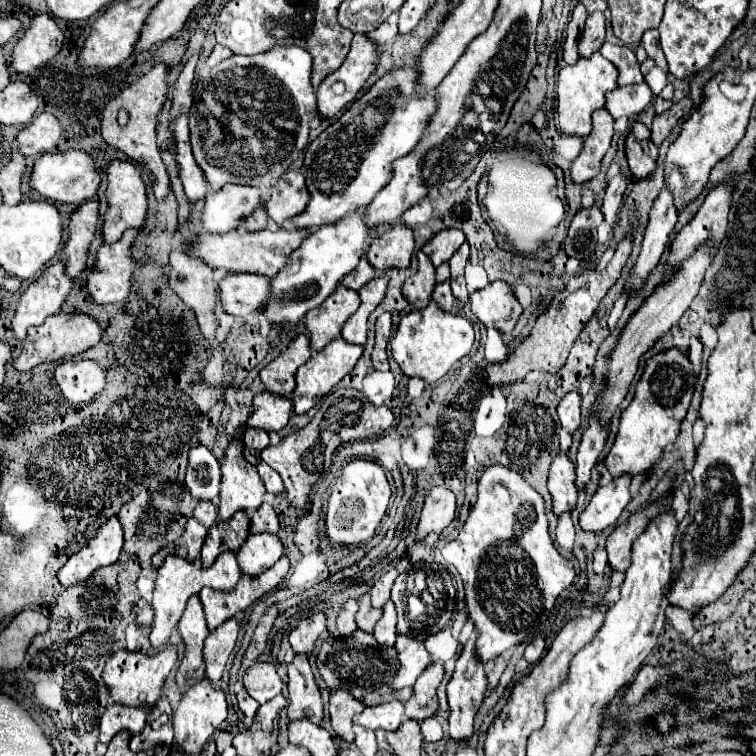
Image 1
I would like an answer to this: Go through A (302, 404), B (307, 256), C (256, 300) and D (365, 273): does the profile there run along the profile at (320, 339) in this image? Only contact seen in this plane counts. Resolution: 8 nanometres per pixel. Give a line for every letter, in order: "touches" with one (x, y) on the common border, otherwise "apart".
A: touches (327, 344)
B: touches (322, 301)
C: apart
D: touches (348, 288)

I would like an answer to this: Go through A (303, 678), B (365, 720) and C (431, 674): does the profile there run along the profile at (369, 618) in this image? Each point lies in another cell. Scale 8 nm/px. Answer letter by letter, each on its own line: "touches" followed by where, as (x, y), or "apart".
A: apart
B: apart
C: apart

